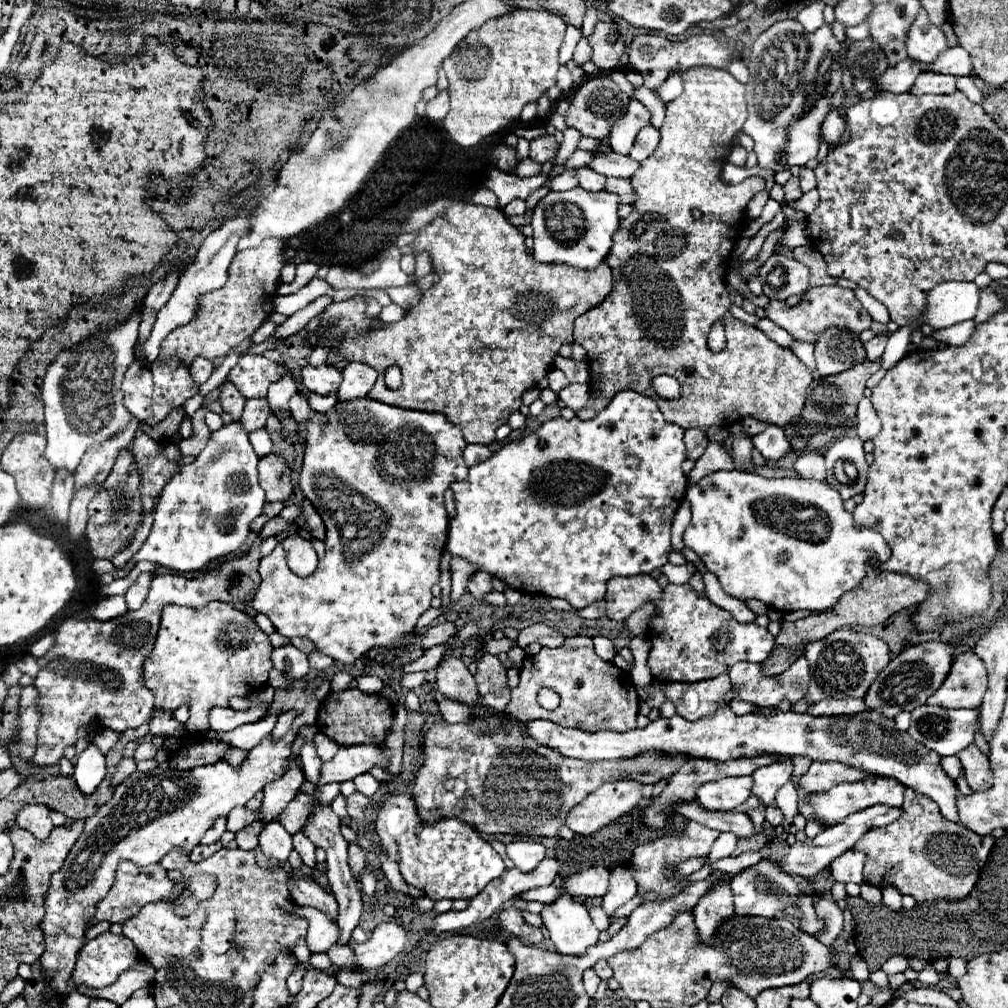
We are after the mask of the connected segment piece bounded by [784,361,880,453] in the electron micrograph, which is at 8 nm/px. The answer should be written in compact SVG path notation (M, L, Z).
M862 361L856 367L836 375L828 375L826 379L816 377L808 387L808 401L802 415L796 421L792 421L788 427L784 427L784 433L792 443L792 449L798 453L808 449L820 451L844 435L856 435L856 427L854 427L856 407L864 397L866 381L870 379L870 375L878 371L878 367L880 367L878 361Z

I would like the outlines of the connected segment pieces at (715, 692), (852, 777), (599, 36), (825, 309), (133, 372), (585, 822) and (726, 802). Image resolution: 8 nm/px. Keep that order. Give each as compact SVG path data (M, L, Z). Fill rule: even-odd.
M718 675L708 681L698 681L698 683L678 683L661 681L652 682L653 685L660 687L664 695L674 703L676 713L688 721L696 721L702 717L708 717L718 709L718 699L730 691L730 677Z
M814 761L800 783L806 791L820 793L820 791L830 791L840 783L854 783L868 777L874 777L874 775L840 761Z
M598 23L590 35L592 47L592 63L602 71L612 71L620 65L620 59L626 51L624 37L618 31L618 25L612 23Z
M838 285L834 287L814 287L806 291L806 299L796 305L796 307L788 307L784 301L770 301L766 307L766 317L770 321L774 321L776 325L780 325L782 329L786 329L794 339L800 341L812 341L818 339L818 335L830 327L830 325L838 325L838 327L848 327L854 333L860 333L864 329L870 327L872 317L868 315L868 311L862 307L862 303L856 299L852 289L842 289Z
M134 361L122 381L124 407L138 417L138 421L150 421L152 413L152 373L150 365L144 361Z
M614 781L604 783L598 791L590 793L574 811L570 811L566 825L578 835L590 835L604 825L610 825L618 815L626 815L634 807L642 805L644 799L640 795L642 783L632 781Z
M724 777L708 781L696 791L696 799L706 809L734 809L750 797L752 777Z

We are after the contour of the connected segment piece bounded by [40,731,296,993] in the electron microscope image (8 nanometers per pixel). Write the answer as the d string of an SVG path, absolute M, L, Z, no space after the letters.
M292 731L278 739L268 735L248 751L240 767L218 761L190 771L174 771L170 767L158 767L148 773L134 771L128 781L116 789L112 799L102 805L96 815L86 819L86 827L62 869L52 875L44 901L46 917L42 921L46 951L40 963L46 977L52 977L46 981L46 987L54 993L66 991L78 953L86 943L86 929L96 913L96 903L100 903L114 885L116 869L122 859L134 865L152 865L160 863L172 849L182 849L190 855L216 817L226 817L234 807L246 805L264 785L286 773L294 757L294 741L296 733Z

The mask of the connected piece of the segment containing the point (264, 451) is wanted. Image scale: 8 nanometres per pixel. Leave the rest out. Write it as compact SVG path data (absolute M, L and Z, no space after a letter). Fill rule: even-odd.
M266 429L252 431L250 433L250 443L252 443L252 447L254 447L258 457L266 457L270 453L270 449L272 449L272 439L270 439Z

